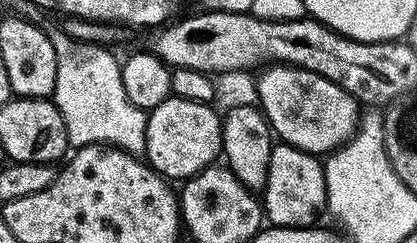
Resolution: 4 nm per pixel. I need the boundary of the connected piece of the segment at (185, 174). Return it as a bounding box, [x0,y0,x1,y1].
[144,95,224,182]

